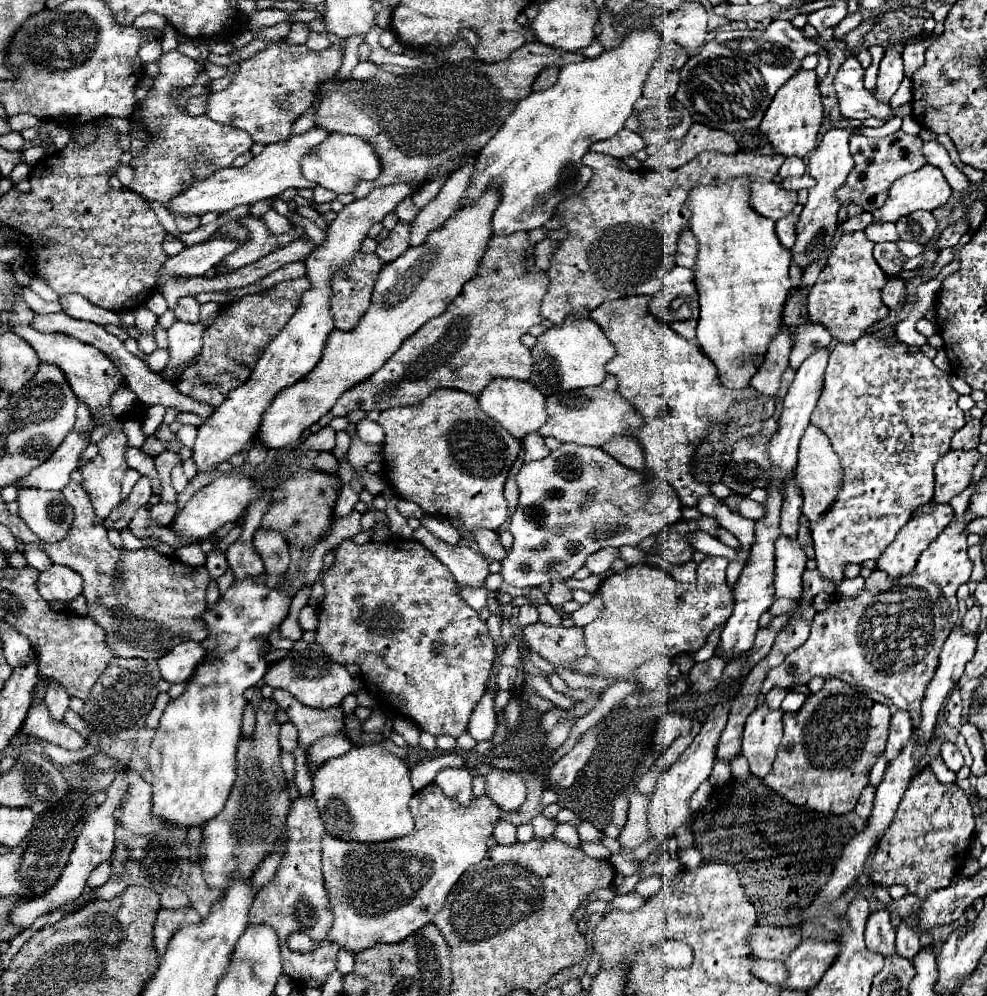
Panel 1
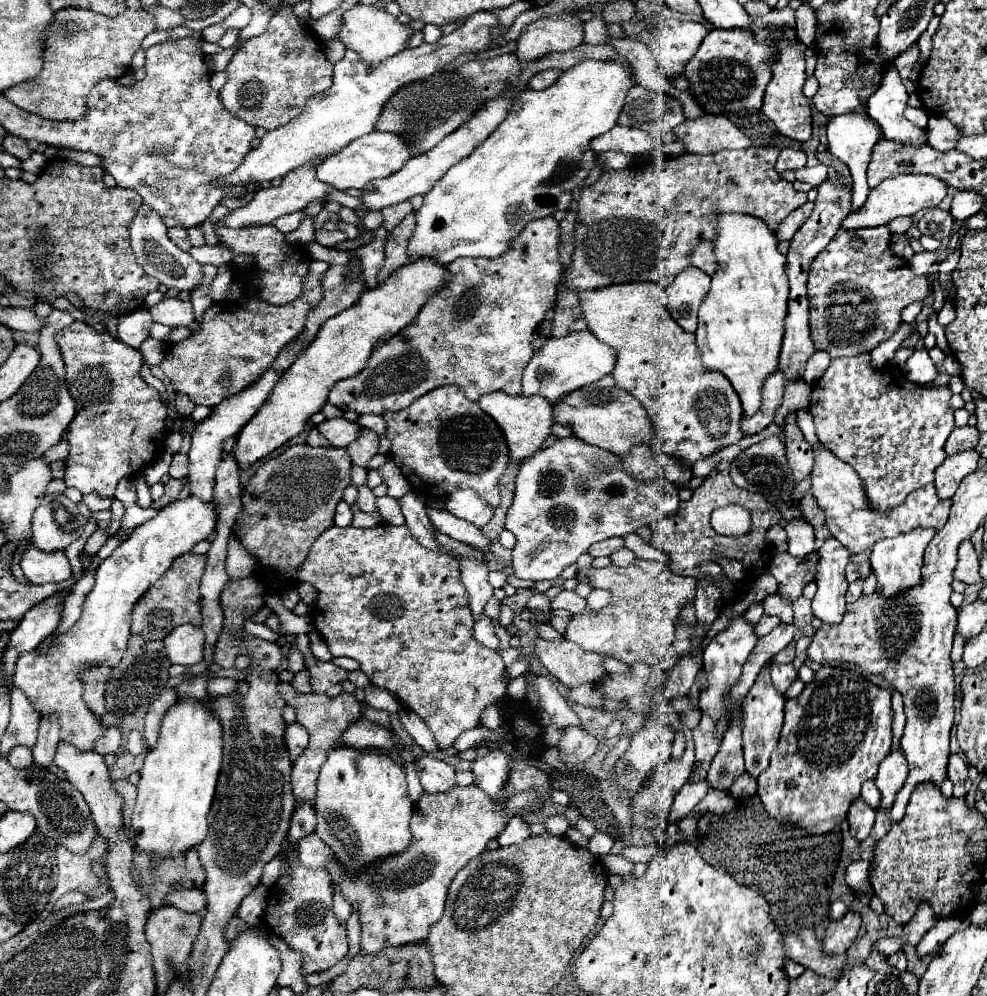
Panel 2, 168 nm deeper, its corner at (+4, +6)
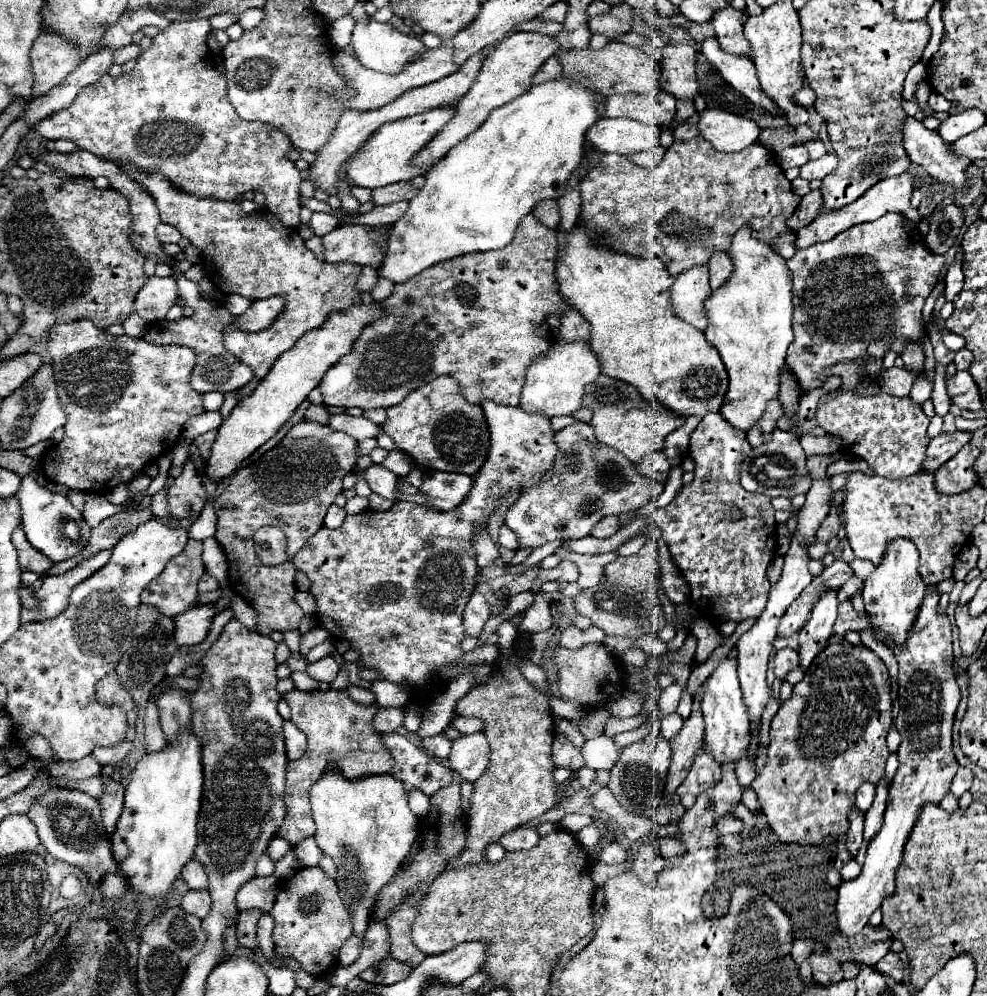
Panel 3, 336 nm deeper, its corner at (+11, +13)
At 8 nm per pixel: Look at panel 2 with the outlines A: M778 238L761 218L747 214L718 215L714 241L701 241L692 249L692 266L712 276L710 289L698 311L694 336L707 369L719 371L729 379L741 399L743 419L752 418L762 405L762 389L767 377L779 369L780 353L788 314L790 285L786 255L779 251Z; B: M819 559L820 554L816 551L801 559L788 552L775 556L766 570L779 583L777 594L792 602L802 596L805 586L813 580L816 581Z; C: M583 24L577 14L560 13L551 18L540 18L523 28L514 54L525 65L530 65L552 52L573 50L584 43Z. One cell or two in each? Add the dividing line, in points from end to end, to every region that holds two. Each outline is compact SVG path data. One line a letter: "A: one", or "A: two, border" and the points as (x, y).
A: two, border (712, 241), (711, 244), (717, 263), (712, 277)
B: one
C: one

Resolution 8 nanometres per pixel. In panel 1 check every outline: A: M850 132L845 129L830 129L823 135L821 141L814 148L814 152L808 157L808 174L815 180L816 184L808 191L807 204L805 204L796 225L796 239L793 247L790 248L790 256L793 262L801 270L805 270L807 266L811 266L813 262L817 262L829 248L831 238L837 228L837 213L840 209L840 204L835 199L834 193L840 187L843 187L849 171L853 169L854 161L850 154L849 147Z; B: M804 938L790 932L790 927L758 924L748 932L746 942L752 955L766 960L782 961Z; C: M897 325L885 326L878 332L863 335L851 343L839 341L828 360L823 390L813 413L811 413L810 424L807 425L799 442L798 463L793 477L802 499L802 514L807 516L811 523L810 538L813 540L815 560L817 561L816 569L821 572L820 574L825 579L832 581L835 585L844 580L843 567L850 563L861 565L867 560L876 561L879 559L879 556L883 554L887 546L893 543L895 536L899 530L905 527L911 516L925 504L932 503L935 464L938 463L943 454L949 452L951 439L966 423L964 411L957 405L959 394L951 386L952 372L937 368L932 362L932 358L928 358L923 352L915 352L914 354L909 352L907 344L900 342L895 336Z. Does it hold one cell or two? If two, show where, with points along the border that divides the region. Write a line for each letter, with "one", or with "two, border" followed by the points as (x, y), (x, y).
A: one
B: one
C: two, border (810, 423), (814, 423), (827, 437), (842, 472), (834, 499), (823, 513), (810, 521)

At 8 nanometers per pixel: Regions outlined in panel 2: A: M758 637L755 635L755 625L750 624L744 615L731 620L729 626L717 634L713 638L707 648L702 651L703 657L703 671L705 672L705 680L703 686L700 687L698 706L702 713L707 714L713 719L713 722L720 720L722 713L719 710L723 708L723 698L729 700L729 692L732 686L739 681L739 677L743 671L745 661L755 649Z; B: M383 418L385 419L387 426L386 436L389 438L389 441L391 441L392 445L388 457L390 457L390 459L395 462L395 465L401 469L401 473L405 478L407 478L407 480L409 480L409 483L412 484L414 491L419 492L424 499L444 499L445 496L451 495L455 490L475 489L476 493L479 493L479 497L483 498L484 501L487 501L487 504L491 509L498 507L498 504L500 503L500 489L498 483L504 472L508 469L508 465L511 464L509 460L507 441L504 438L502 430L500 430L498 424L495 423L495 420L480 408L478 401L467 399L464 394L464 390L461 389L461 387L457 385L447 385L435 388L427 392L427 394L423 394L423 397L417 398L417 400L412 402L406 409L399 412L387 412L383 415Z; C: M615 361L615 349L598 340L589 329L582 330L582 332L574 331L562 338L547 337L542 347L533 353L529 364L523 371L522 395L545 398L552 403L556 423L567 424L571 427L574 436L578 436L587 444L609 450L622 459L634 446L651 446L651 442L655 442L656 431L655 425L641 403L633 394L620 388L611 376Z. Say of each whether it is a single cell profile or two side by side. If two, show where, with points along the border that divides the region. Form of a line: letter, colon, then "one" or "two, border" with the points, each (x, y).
A: one
B: one
C: two, border (610, 374), (603, 375), (592, 383), (570, 391), (553, 406)

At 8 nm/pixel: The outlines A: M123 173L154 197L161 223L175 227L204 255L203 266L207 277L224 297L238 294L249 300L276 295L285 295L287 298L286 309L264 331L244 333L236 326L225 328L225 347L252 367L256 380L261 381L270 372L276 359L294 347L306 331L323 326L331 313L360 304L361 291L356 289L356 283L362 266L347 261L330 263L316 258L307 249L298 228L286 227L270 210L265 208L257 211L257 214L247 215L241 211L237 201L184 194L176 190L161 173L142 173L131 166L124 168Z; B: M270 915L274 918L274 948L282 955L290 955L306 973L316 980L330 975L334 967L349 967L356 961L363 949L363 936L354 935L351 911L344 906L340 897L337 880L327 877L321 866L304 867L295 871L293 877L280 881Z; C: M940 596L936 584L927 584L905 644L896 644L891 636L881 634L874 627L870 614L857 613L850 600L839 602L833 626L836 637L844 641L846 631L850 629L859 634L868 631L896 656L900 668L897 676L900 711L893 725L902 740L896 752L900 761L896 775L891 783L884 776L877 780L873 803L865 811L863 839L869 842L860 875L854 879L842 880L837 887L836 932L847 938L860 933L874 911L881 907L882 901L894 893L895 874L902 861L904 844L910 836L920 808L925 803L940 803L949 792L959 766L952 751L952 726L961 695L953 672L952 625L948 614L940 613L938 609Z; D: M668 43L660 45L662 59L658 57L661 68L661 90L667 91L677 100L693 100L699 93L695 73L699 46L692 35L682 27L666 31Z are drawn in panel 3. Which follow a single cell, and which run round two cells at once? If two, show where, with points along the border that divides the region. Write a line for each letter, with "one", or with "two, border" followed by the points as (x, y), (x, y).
A: one
B: two, border (354, 935), (339, 949), (336, 965)
C: two, border (891, 783), (881, 823), (869, 840)
D: one

